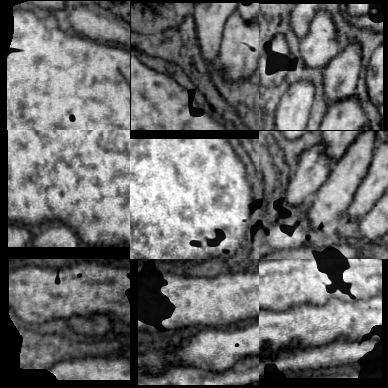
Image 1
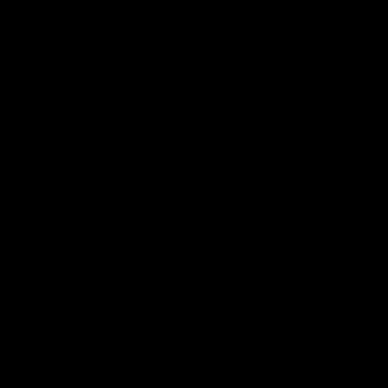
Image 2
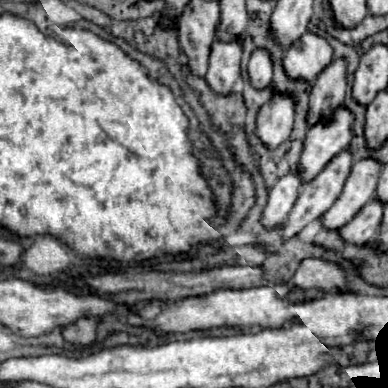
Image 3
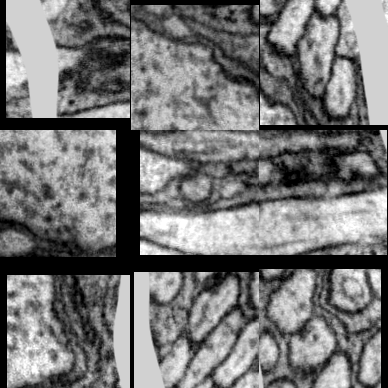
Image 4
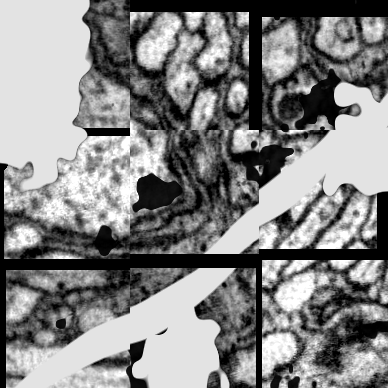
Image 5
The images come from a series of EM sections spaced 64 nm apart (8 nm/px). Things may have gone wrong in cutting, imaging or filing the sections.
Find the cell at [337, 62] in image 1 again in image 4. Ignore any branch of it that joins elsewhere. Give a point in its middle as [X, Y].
[334, 383]

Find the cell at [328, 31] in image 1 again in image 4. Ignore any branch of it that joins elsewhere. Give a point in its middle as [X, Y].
[309, 350]

